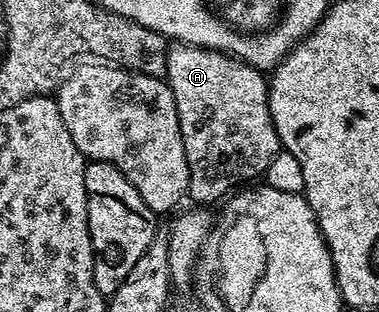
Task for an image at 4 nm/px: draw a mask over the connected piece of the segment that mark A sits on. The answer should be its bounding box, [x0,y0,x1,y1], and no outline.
[164,42,283,208]

